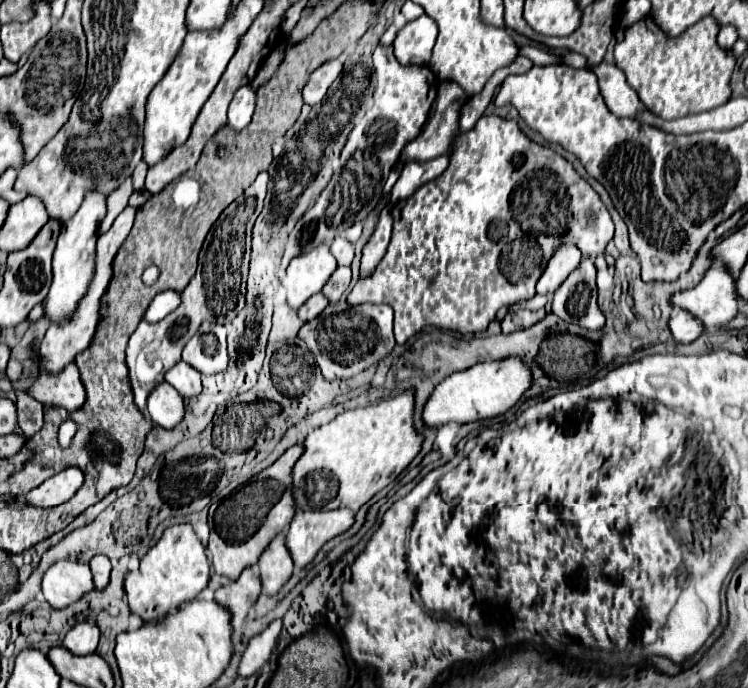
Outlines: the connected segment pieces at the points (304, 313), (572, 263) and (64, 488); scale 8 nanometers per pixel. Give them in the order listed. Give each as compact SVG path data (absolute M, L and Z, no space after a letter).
M318 293L318 295L314 295L310 301L306 301L306 303L300 307L298 316L303 322L308 322L310 319L318 317L318 315L324 311L326 305L328 305L328 299L326 299L322 293Z
M560 245L558 249L554 249L554 257L550 257L536 285L536 293L548 295L556 291L558 285L572 273L572 269L578 267L578 263L580 263L580 251L574 249L574 245Z
M68 467L20 499L22 505L50 508L66 503L84 483L84 473L78 467Z

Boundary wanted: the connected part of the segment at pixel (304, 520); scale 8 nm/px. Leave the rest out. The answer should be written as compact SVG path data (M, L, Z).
M298 509L288 535L286 545L294 559L296 569L304 569L322 545L336 535L348 531L354 525L354 513L350 509L334 509L334 511L302 511Z

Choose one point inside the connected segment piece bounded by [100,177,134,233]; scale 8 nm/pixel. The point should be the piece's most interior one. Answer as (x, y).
(118, 199)

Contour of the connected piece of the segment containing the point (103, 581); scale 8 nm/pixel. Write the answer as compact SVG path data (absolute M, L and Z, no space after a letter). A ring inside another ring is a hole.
M94 555L90 559L90 571L92 571L92 577L94 577L94 587L96 589L104 589L108 585L108 579L110 579L110 559L106 555Z

